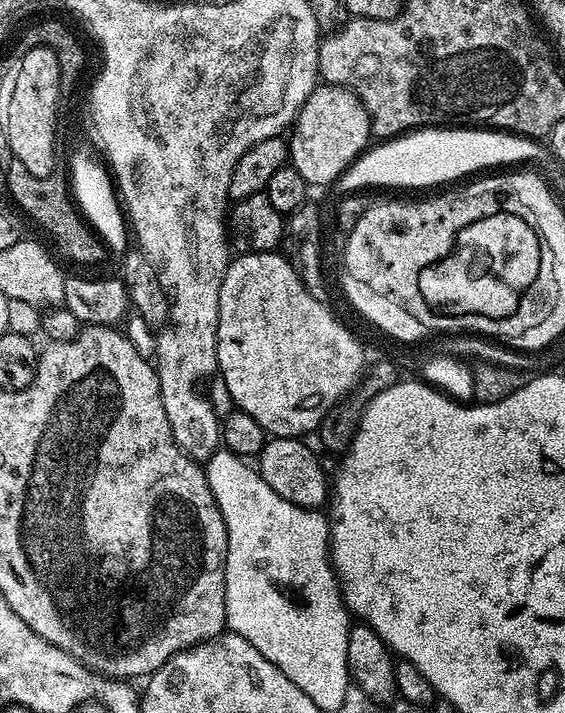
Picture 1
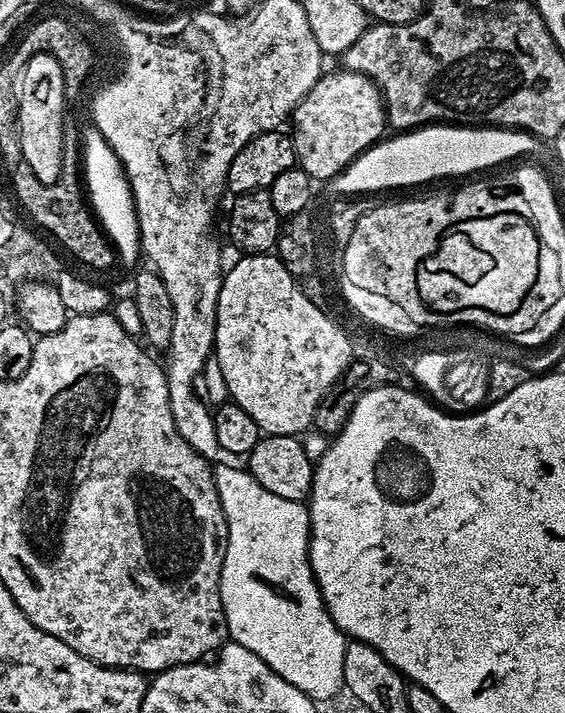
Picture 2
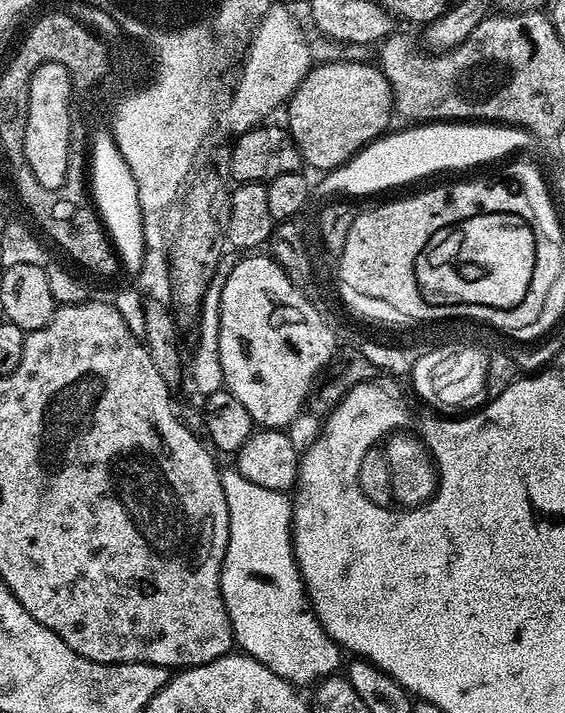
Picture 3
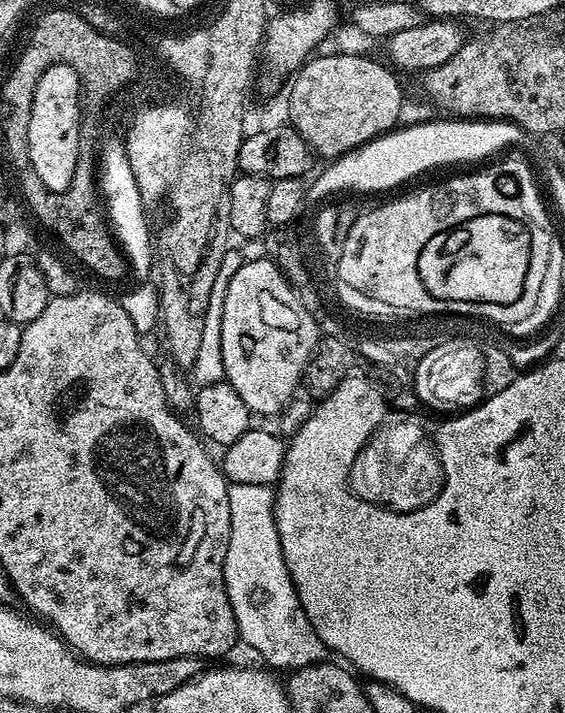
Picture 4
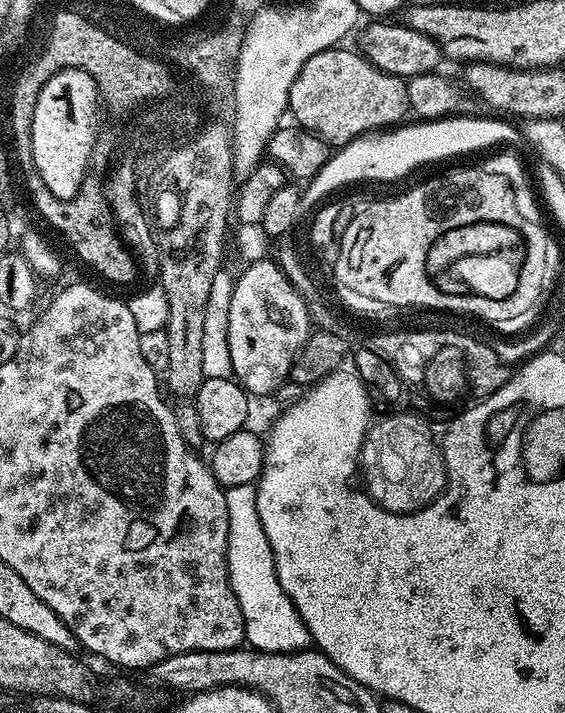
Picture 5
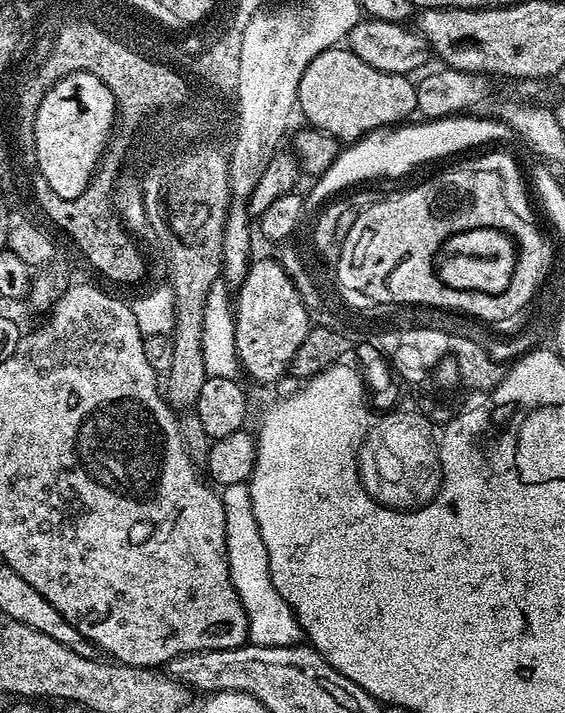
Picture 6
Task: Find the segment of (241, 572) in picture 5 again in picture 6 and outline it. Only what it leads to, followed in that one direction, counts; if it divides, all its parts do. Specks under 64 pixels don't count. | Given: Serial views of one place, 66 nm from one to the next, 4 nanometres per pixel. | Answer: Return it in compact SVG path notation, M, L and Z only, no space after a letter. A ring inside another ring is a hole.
M247 484L226 486L222 489L222 499L226 510L226 550L228 551L230 578L246 610L248 640L262 646L290 646L301 643L302 633L294 610L286 602L286 598L278 594L272 581L272 575L268 569L266 546L262 542L258 522L252 513L250 490Z

